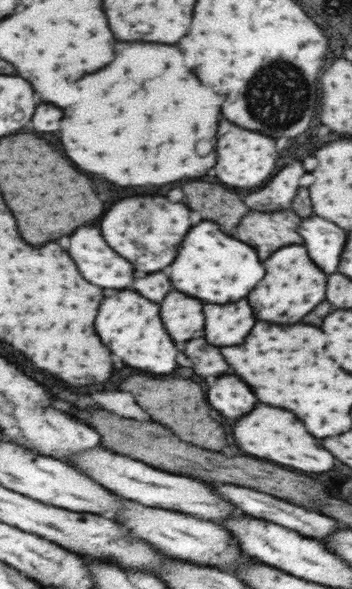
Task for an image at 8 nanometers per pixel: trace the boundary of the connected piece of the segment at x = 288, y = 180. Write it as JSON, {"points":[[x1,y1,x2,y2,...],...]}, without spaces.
{"points":[[293,162,285,168,281,168,275,174,275,180,271,180,271,184,245,196,243,200,247,200,247,206,257,212,285,210,291,206,291,200,299,188,299,178,303,176,303,172,305,170,297,162]]}

